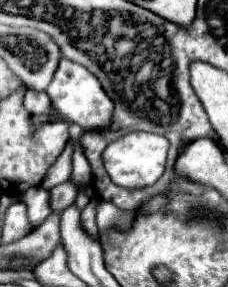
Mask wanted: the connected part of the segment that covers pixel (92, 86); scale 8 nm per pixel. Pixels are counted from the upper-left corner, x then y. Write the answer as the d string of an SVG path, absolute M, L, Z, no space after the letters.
M62 57L58 63L58 69L50 81L50 85L44 91L50 97L50 105L52 105L52 113L50 115L34 115L32 123L34 129L40 127L42 123L52 123L58 119L68 119L78 123L84 131L110 131L112 129L112 111L114 111L114 103L112 99L106 95L106 91L102 89L100 81L82 65Z

